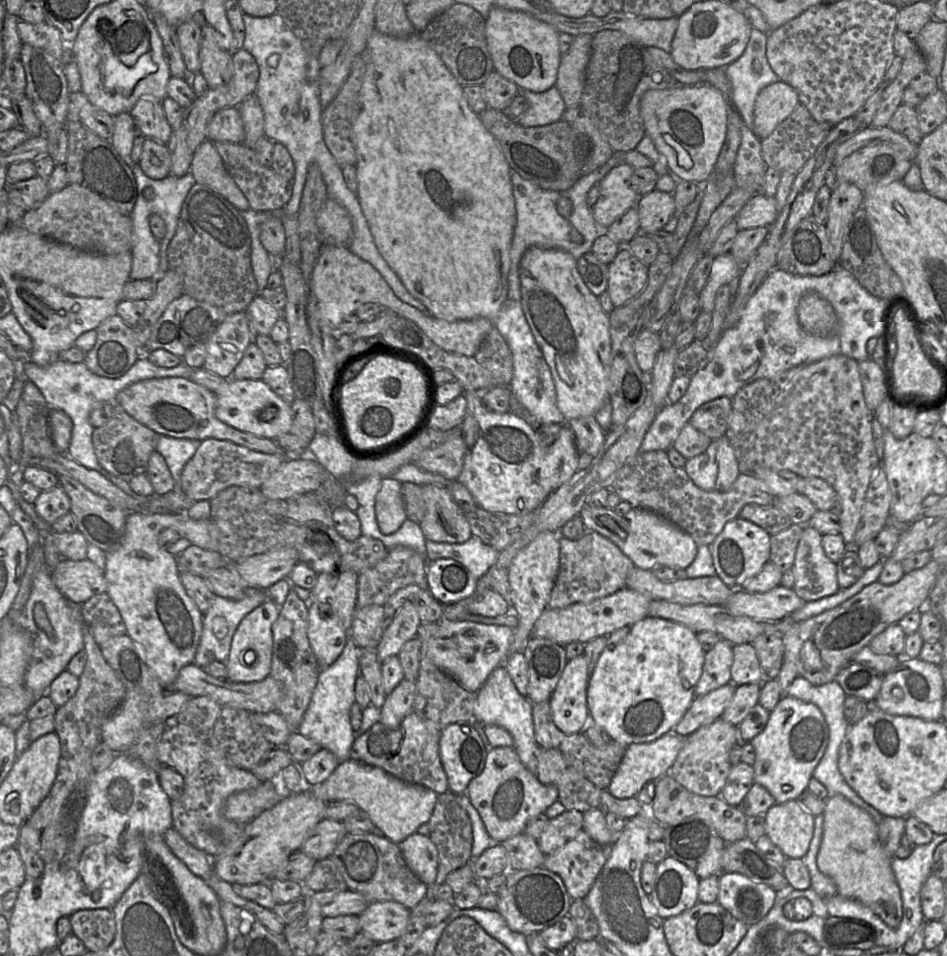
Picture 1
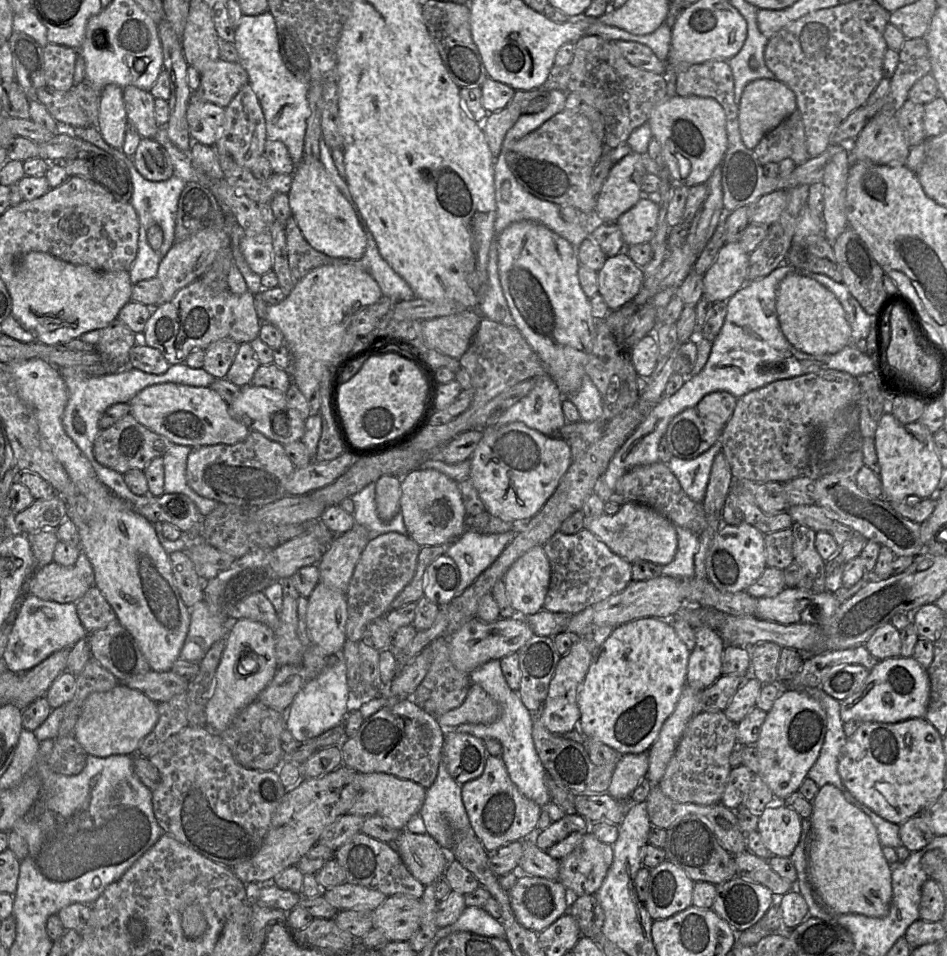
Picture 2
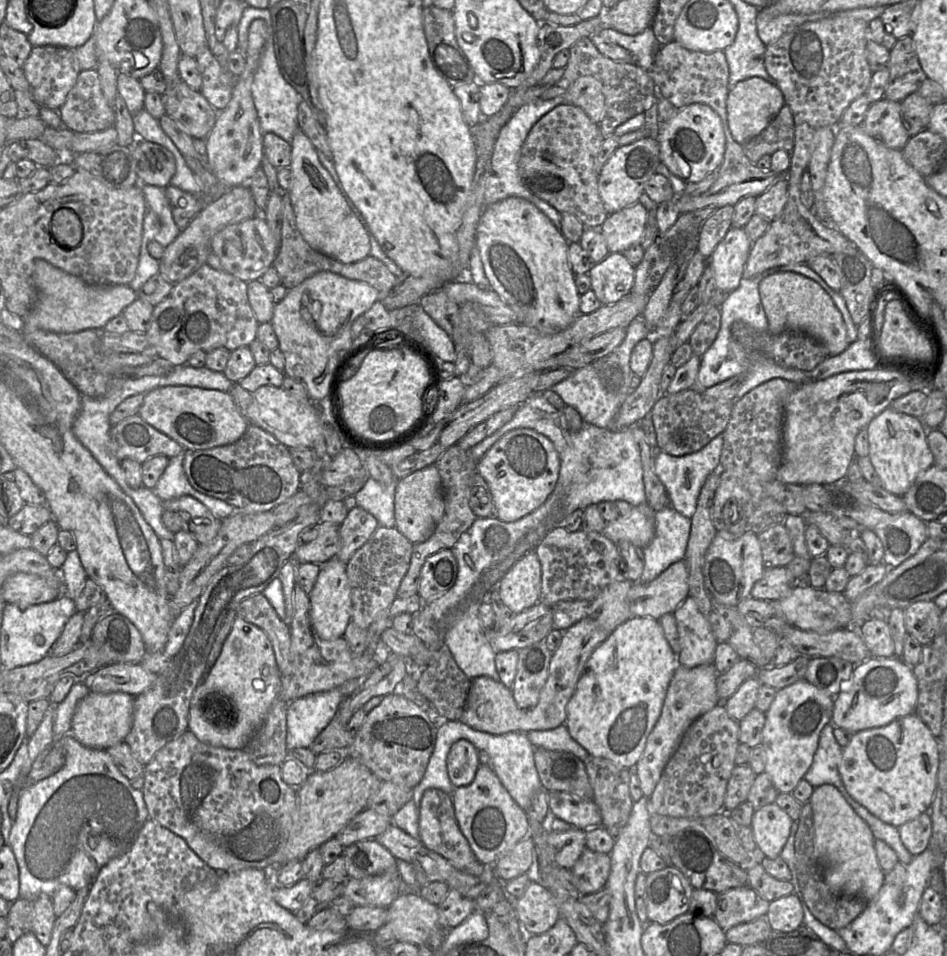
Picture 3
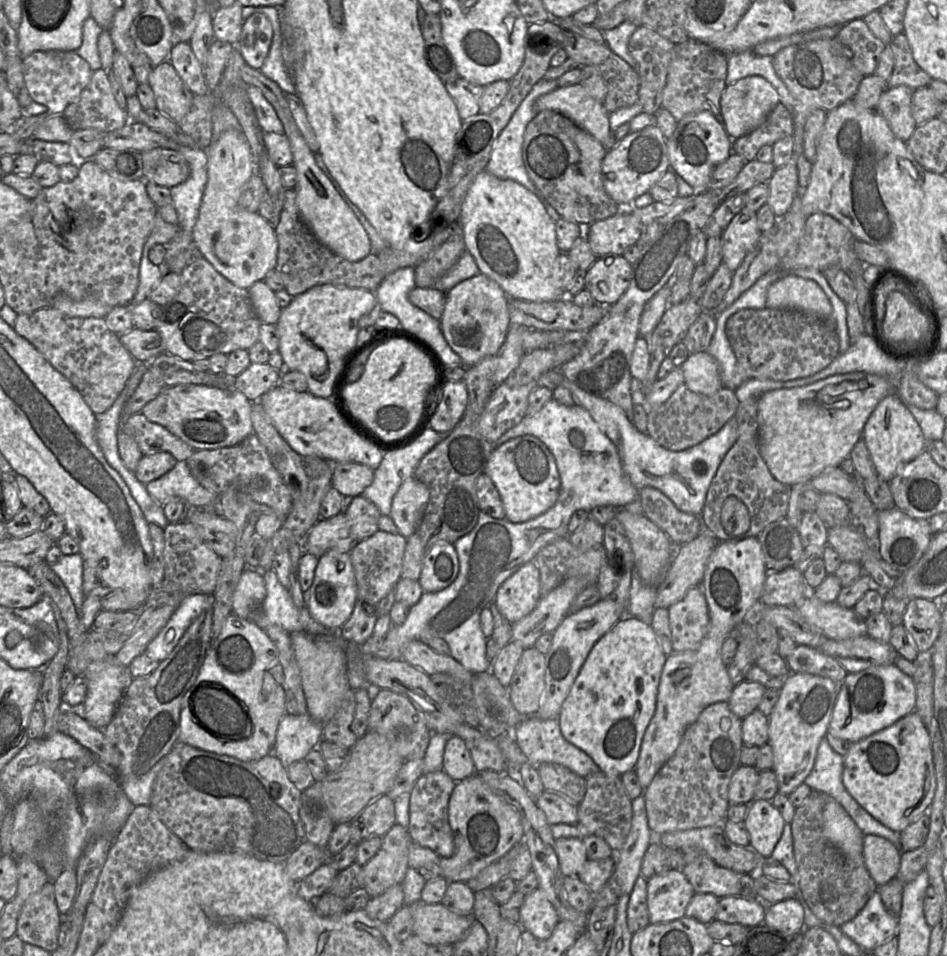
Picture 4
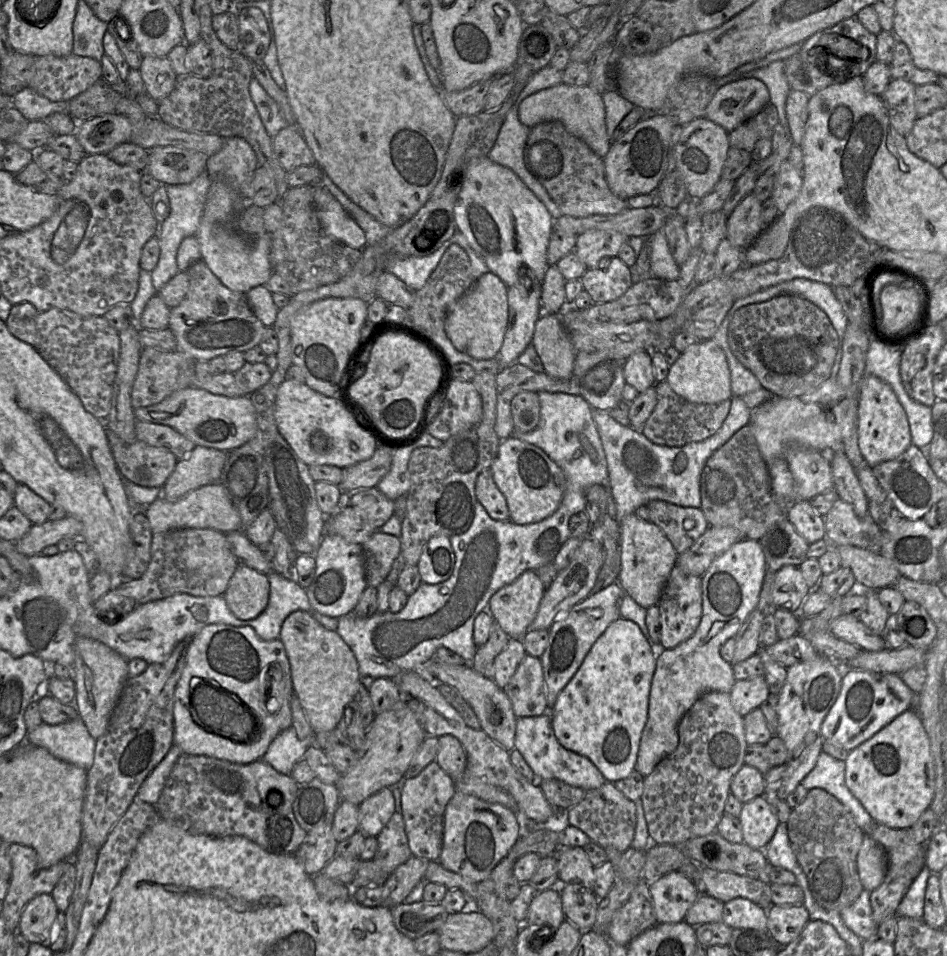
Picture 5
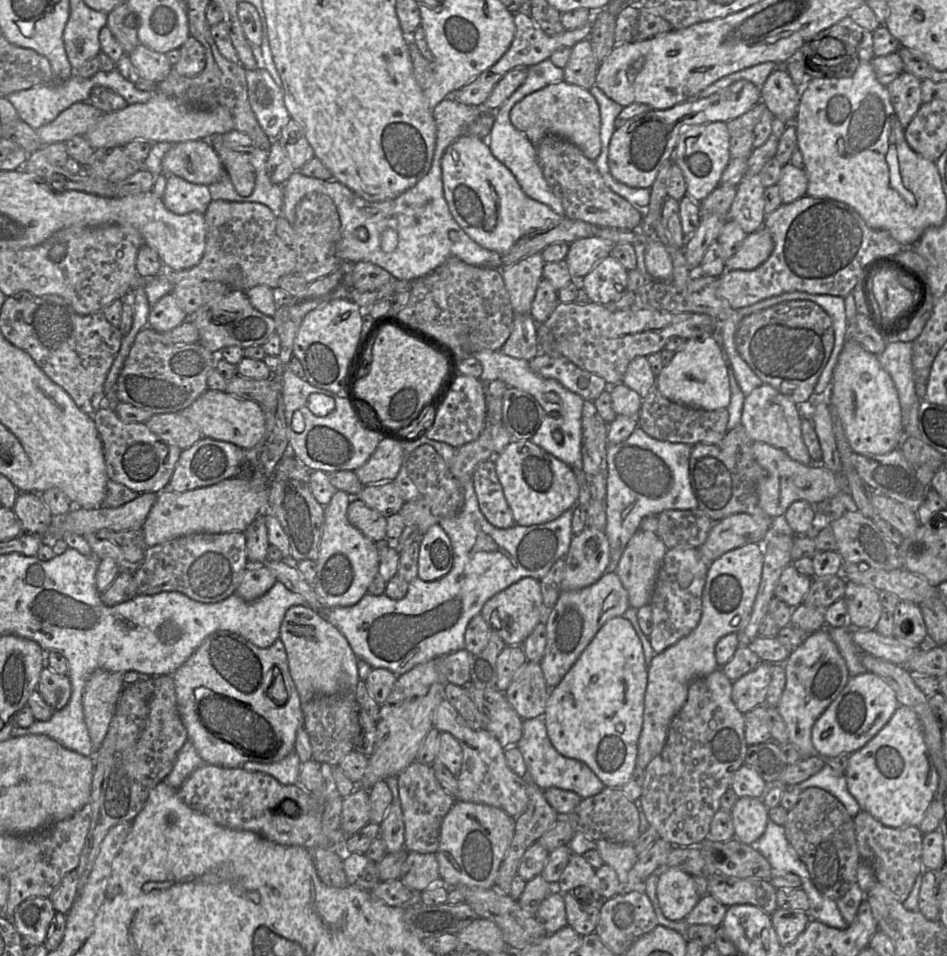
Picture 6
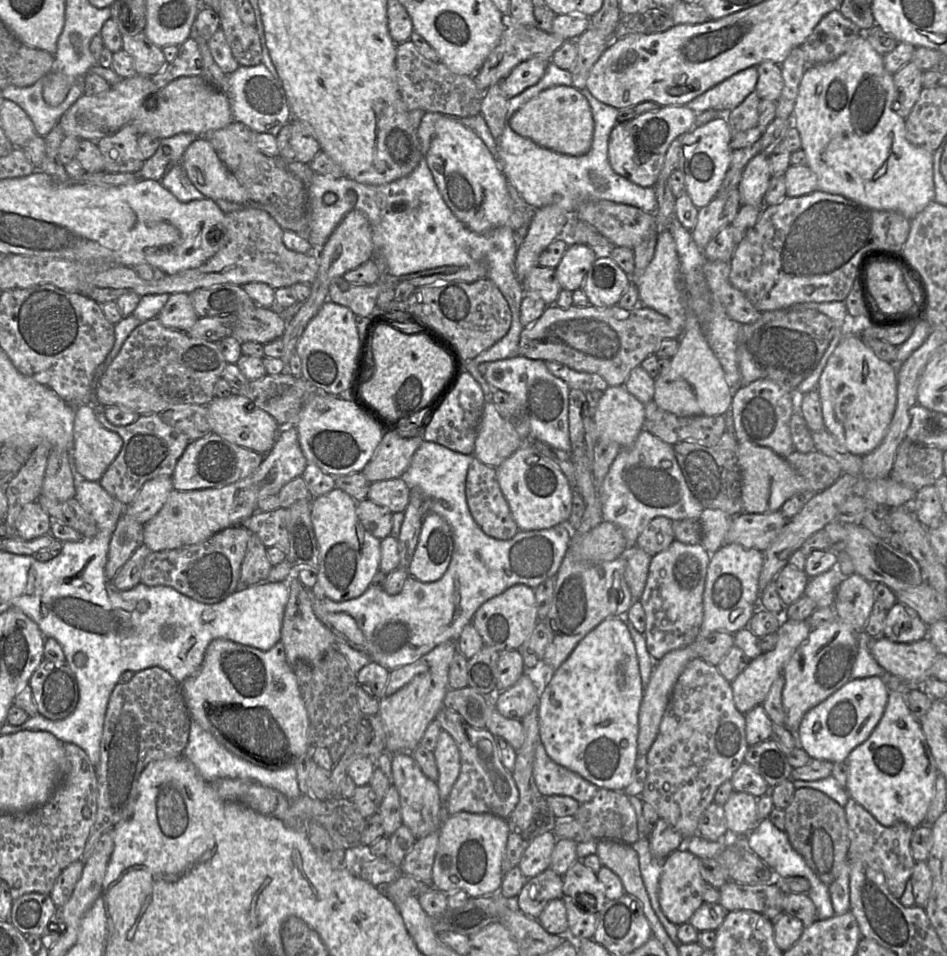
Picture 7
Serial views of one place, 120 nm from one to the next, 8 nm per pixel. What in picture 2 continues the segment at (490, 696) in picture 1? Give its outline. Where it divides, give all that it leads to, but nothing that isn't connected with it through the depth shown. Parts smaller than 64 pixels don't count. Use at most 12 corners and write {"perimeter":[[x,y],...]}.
{"perimeter":[[499,660],[469,673],[500,706],[492,724],[454,730],[502,745],[523,796],[551,802],[532,737],[533,713],[507,684]]}

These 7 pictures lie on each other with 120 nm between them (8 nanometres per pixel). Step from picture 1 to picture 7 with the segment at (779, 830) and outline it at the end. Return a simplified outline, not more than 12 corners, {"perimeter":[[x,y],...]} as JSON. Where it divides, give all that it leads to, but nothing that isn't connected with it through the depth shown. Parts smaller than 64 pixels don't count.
{"perimeter":[[733,791],[723,805],[732,837],[757,825],[757,799]]}

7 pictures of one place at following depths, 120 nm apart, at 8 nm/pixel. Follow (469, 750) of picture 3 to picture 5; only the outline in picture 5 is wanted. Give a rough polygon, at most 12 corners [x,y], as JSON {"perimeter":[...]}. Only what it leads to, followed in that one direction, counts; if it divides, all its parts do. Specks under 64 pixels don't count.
{"perimeter":[[452,735],[438,737],[436,762],[456,779],[467,755]]}

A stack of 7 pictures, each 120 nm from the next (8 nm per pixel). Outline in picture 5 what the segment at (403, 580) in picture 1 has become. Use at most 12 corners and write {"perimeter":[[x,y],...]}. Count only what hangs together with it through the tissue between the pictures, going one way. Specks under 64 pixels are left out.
{"perimeter":[[380,530],[362,544],[368,586],[377,588],[401,553]]}

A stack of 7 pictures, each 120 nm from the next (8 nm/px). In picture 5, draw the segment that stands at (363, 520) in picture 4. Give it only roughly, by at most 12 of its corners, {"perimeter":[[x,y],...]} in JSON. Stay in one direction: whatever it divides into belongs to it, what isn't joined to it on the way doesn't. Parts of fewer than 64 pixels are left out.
{"perimeter":[[377,487],[351,493],[350,506],[375,531],[395,514]]}

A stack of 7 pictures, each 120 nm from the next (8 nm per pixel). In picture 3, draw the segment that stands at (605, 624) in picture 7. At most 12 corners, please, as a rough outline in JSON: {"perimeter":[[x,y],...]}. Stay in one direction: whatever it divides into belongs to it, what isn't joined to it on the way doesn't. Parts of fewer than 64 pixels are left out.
{"perimeter":[[632,616],[587,660],[571,737],[634,769],[680,665]]}

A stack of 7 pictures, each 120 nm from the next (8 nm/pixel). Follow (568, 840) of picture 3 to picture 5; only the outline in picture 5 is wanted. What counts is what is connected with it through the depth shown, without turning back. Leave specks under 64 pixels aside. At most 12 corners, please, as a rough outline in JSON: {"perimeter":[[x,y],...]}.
{"perimeter":[[559,847],[559,884],[593,890],[595,867],[583,847]]}

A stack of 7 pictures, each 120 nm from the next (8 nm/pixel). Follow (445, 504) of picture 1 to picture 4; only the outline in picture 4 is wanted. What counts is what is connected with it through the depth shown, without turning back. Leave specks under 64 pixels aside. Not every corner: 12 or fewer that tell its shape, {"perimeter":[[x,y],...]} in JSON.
{"perimeter":[[414,476],[394,495],[389,516],[406,539],[429,498]]}

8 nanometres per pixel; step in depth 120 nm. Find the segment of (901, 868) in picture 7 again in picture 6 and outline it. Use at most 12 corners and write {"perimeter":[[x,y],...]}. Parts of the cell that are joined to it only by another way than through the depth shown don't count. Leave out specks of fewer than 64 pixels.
{"perimeter":[[853,820],[862,860],[903,903],[922,871],[922,832]]}

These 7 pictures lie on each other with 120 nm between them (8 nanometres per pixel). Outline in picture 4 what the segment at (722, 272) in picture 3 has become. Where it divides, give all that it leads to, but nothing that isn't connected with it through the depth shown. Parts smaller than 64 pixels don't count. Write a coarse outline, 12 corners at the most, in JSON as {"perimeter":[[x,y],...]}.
{"perimeter":[[745,206],[722,233],[723,263],[734,272],[761,234]]}

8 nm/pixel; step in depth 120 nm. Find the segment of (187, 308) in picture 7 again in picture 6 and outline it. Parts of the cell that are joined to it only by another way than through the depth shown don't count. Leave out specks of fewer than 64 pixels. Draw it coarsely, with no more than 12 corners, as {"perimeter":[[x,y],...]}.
{"perimeter":[[172,293],[152,308],[148,326],[163,333],[186,321]]}

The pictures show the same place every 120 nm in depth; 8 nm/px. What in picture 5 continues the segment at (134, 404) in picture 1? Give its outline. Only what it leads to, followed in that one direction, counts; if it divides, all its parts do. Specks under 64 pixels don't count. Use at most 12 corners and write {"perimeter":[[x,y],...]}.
{"perimeter":[[194,386],[136,408],[196,446],[225,452],[257,429],[249,396]]}

